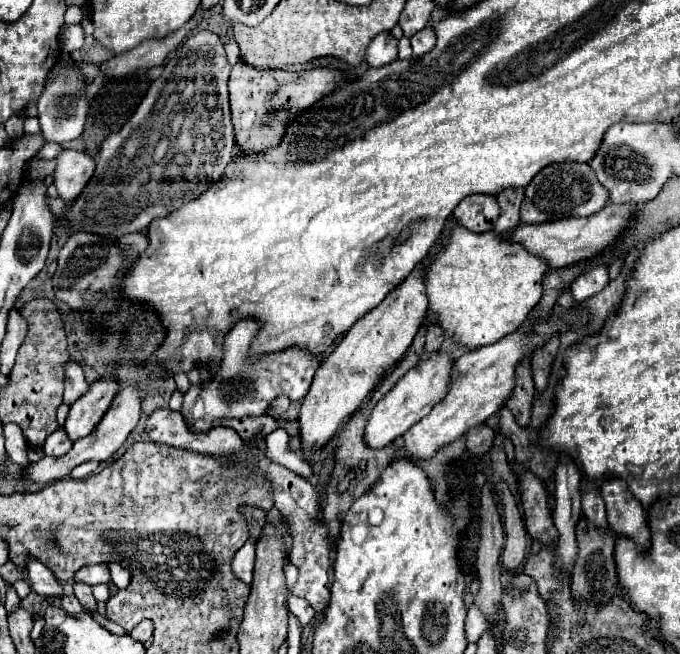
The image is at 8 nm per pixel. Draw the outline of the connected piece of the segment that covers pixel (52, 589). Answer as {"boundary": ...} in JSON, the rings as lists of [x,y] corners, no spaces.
{"boundary":[[[28,560],[28,578],[32,590],[40,596],[62,596],[62,586],[58,584],[56,576],[52,576],[52,572],[38,560]]]}

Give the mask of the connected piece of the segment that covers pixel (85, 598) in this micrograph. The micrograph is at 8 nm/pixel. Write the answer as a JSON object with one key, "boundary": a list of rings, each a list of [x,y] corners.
{"boundary":[[[74,582],[74,596],[80,600],[80,604],[82,604],[86,610],[96,612],[96,600],[94,600],[92,588],[90,588],[88,584],[84,586],[84,582]]]}

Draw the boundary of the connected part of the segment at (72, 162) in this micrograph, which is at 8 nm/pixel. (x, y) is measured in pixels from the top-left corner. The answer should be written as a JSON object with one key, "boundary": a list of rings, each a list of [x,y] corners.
{"boundary":[[[64,150],[56,158],[54,186],[58,188],[58,194],[66,204],[76,202],[76,198],[82,194],[84,186],[92,178],[94,168],[96,168],[96,162],[86,152]]]}

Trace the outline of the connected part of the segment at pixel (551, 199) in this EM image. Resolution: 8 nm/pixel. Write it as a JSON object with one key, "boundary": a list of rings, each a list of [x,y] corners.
{"boundary":[[[560,162],[542,168],[532,182],[526,186],[526,196],[522,200],[520,218],[522,224],[544,224],[562,218],[590,216],[602,210],[608,202],[608,190],[598,182],[596,174],[586,162]]]}

